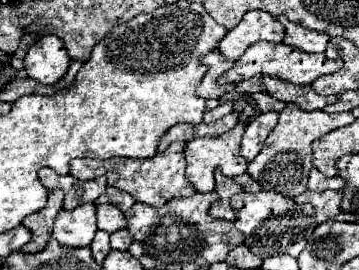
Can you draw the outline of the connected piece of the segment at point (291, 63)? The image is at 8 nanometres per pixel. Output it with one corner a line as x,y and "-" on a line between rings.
254,43
246,49
246,53
234,63
234,67
230,71
226,71
224,75
218,77
218,83
240,83
244,79
250,79
254,75
270,75
270,77
278,77
282,81
288,83
296,83
296,85
310,85
316,77
326,75
326,73
334,73
342,67
340,59
328,59
324,53
306,53
294,47
288,47
286,43

